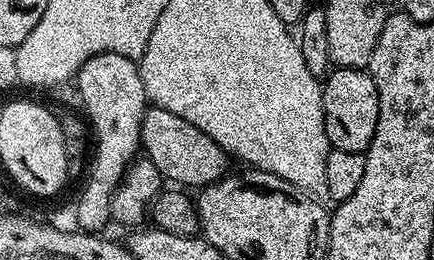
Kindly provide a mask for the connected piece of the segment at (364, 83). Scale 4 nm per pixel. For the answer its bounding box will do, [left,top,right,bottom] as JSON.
[322,67,378,153]

